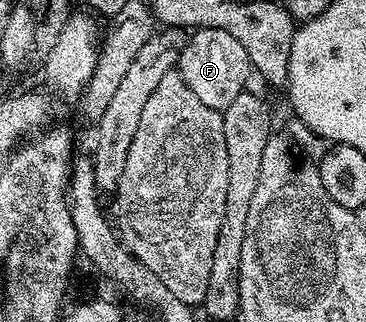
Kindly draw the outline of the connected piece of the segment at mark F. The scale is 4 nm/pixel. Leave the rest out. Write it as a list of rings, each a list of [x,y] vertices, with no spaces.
[[[197,29],[185,40],[178,71],[186,87],[190,87],[190,91],[194,91],[206,107],[223,111],[234,103],[234,99],[238,99],[240,93],[245,92],[247,85],[244,84],[253,67],[246,55],[246,47],[242,47],[234,35],[221,29]]]

